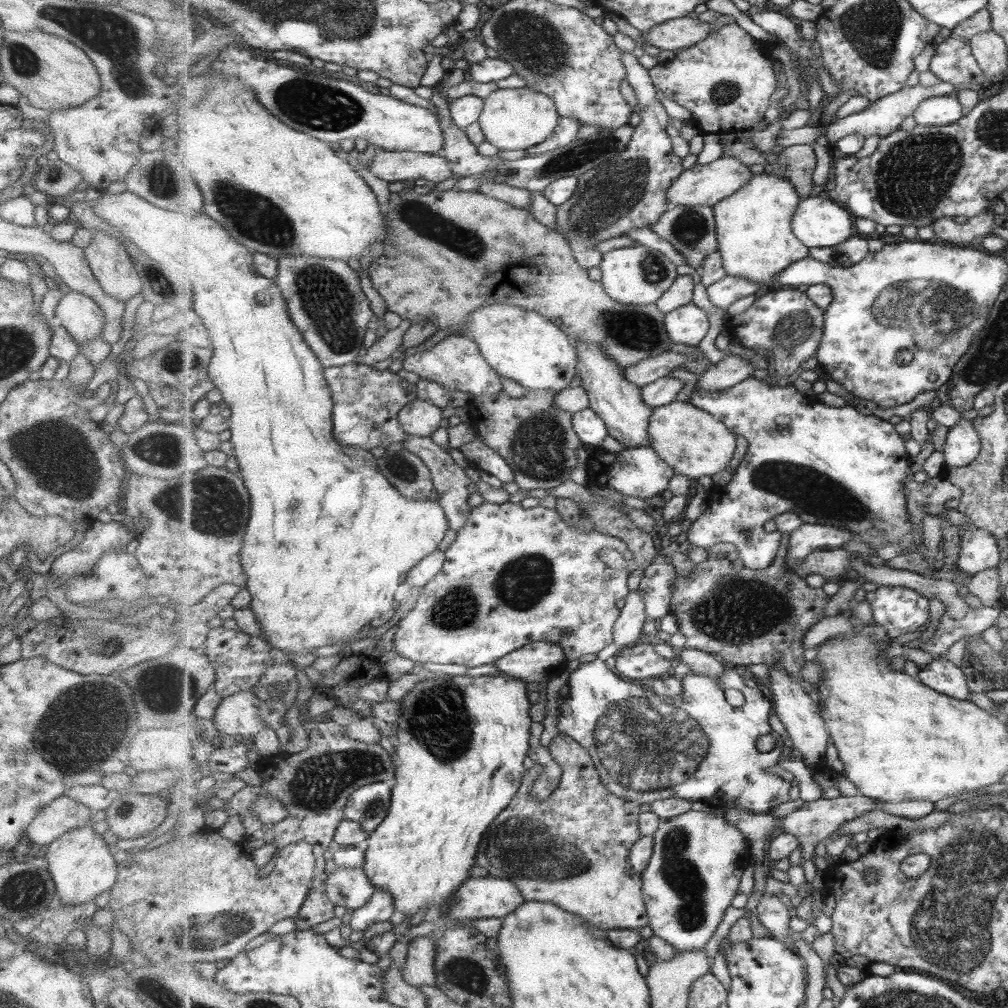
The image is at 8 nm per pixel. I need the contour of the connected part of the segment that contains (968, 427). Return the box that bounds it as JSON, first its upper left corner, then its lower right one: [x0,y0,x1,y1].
[944,418,982,466]

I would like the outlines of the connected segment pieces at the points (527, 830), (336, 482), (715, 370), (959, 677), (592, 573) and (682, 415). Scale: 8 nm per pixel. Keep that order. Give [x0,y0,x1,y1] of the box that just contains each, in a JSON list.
[[477,732,650,930],[92,191,450,656],[697,354,755,391],[917,658,973,700],[395,501,633,667],[649,402,737,479]]

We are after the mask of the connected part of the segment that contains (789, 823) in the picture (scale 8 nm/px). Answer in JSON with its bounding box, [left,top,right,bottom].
[780,794,882,881]

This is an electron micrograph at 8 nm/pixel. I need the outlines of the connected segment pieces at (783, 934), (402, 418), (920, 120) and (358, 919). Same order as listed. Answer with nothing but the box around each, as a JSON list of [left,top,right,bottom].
[[757,893,797,950],[399,400,443,436],[914,96,965,126],[350,889,395,935]]

